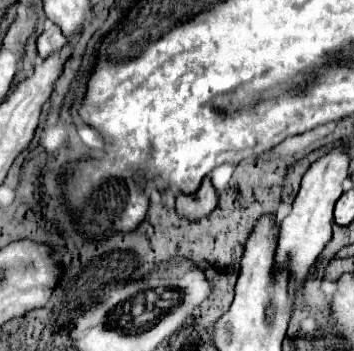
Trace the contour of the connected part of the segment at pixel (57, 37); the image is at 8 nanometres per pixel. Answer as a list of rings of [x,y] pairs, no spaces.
[[[53,24],[51,28],[43,30],[37,38],[37,50],[39,50],[39,56],[41,58],[47,58],[47,54],[59,50],[63,44],[67,42],[67,38],[63,38],[63,32],[57,24]]]

